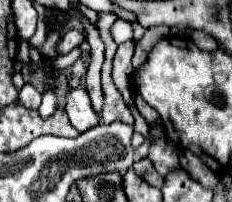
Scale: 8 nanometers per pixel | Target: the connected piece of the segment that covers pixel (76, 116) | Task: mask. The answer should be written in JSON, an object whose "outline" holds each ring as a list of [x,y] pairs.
{"outline":[[[82,87],[70,89],[66,93],[66,113],[78,133],[100,123],[100,117],[94,113],[94,109],[90,105],[90,97],[88,97],[86,89],[82,89]]]}

